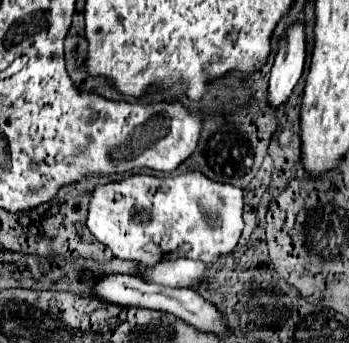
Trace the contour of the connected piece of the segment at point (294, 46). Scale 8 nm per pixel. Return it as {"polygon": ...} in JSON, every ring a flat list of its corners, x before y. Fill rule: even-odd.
{"polygon":[[303,20,291,26,289,34,279,40,279,52,275,56,269,88,267,88,267,102,273,110,279,110,289,100,295,84,303,74,305,64,305,34,303,34]]}

